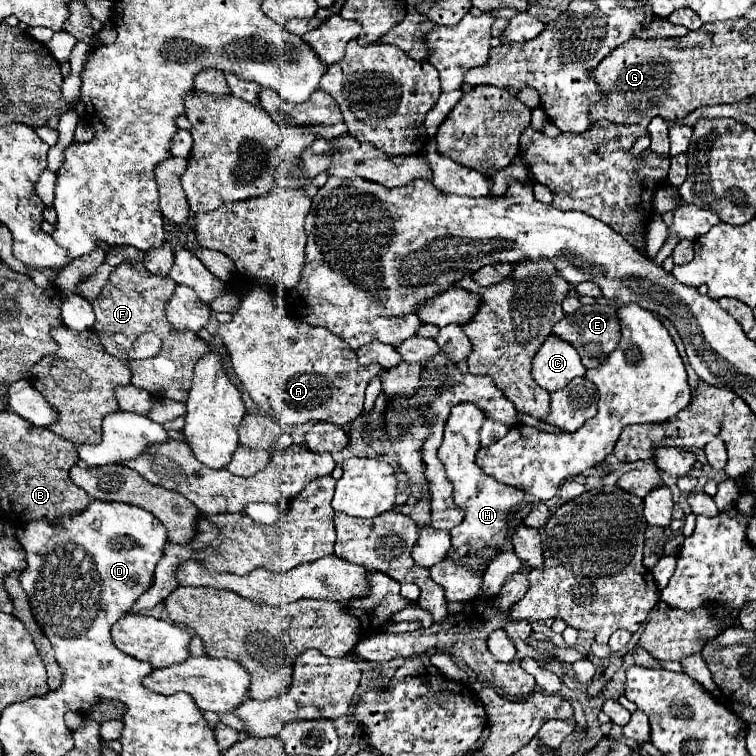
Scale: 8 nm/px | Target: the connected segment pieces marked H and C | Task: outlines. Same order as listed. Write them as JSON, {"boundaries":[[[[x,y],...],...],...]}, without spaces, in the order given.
{"boundaries":[[[[458,403],[444,425],[444,441],[438,449],[438,459],[446,467],[446,475],[450,483],[454,485],[454,503],[460,511],[464,511],[464,521],[450,531],[452,535],[452,547],[468,547],[468,553],[460,559],[464,567],[474,571],[476,575],[482,575],[488,563],[482,563],[478,557],[478,551],[482,549],[496,549],[500,551],[502,543],[508,539],[508,517],[516,505],[524,501],[524,491],[500,485],[498,481],[492,481],[474,461],[478,449],[480,449],[480,427],[484,423],[484,411],[478,409],[474,403]]],[[[550,335],[532,361],[532,373],[540,387],[554,393],[564,389],[574,377],[584,375],[586,369],[580,363],[578,351],[568,341]]]]}

